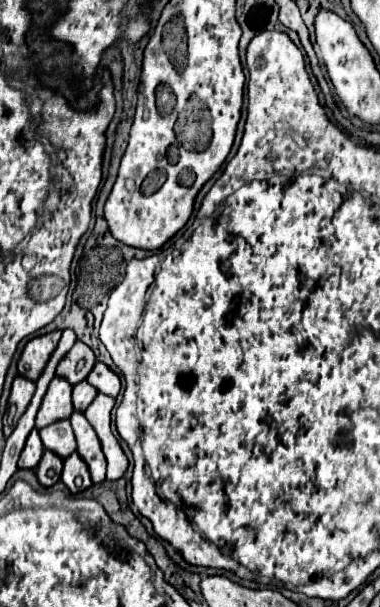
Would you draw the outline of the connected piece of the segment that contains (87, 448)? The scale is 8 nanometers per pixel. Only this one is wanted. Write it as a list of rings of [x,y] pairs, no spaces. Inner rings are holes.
[[[73,412],[71,428],[73,428],[75,440],[77,440],[77,454],[87,464],[93,484],[101,484],[105,480],[105,456],[101,452],[101,444],[99,444],[99,438],[97,438],[93,426],[89,426],[83,412]]]

